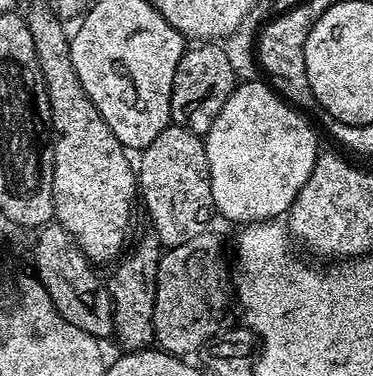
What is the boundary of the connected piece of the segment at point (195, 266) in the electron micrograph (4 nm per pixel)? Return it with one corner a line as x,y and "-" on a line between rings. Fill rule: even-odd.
206,229
198,237
165,250
160,257
156,274
156,296
154,297
154,321
152,333
154,343
161,351
177,357
188,357
191,351
205,346
208,340
225,330
224,318
228,315
228,295
230,299
230,279
224,276
224,247
212,229

